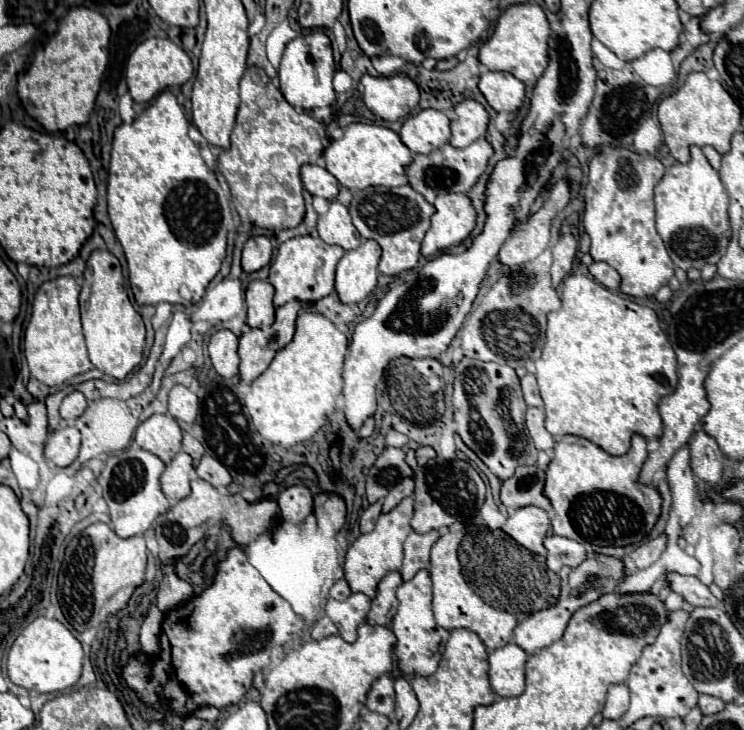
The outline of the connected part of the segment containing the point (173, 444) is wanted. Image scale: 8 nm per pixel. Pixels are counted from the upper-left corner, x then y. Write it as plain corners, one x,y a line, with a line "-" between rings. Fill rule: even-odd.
153,414
143,424
139,424
135,434
135,442
159,456
165,464
169,464
181,450
181,440
183,430
169,414

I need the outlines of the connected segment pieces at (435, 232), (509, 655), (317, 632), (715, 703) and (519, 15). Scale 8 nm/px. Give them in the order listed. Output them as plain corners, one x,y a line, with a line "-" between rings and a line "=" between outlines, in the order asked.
441,194
435,200
435,208
437,212
431,218
431,228
421,246
425,258
459,246
477,224
477,212
467,194
=
517,644
489,652
489,680
497,696
519,696
525,690
527,654
=
319,618
315,624
313,624
313,630
311,630
311,636
313,640
319,640
319,638
325,638
325,636
331,636
331,634
337,634
337,626
327,618
=
701,694
699,696
699,708
703,714
717,714
725,708
725,702
721,702
719,698
715,696
707,696
707,694
=
527,2
527,4
509,6
501,14
493,36
481,46
479,60
489,70
511,72
515,78
519,78
525,84
535,82
537,78
541,78
541,74
549,64
549,54
547,54
549,34
551,34
551,26
547,22
545,10
539,4

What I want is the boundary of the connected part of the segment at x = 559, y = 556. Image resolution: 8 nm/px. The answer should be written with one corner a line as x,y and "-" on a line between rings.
551,534
545,538
545,548
547,548
547,568
553,572
559,572
561,566
577,568
581,562
587,560
585,546
571,538

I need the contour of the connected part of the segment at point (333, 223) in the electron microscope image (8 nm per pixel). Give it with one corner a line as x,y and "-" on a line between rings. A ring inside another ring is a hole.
333,200
327,214
319,216
317,220
317,232
323,242
337,244
343,250
353,250
361,244
361,238
357,234
357,228
351,222
347,206

